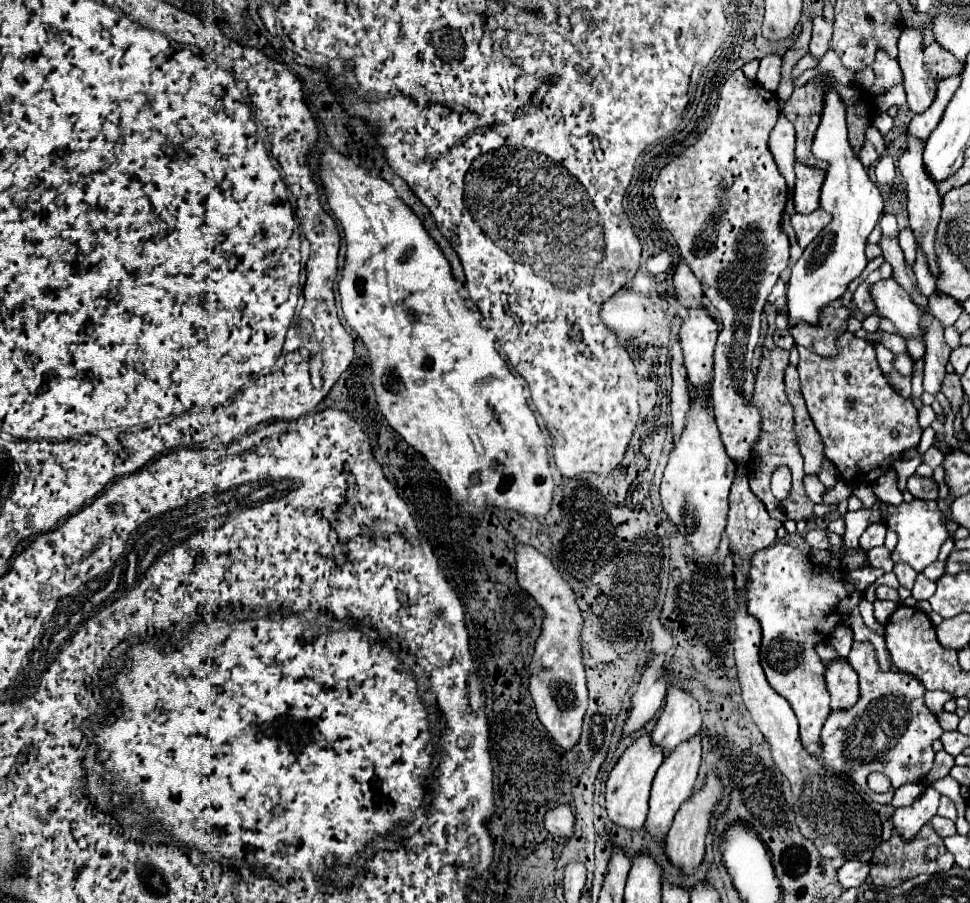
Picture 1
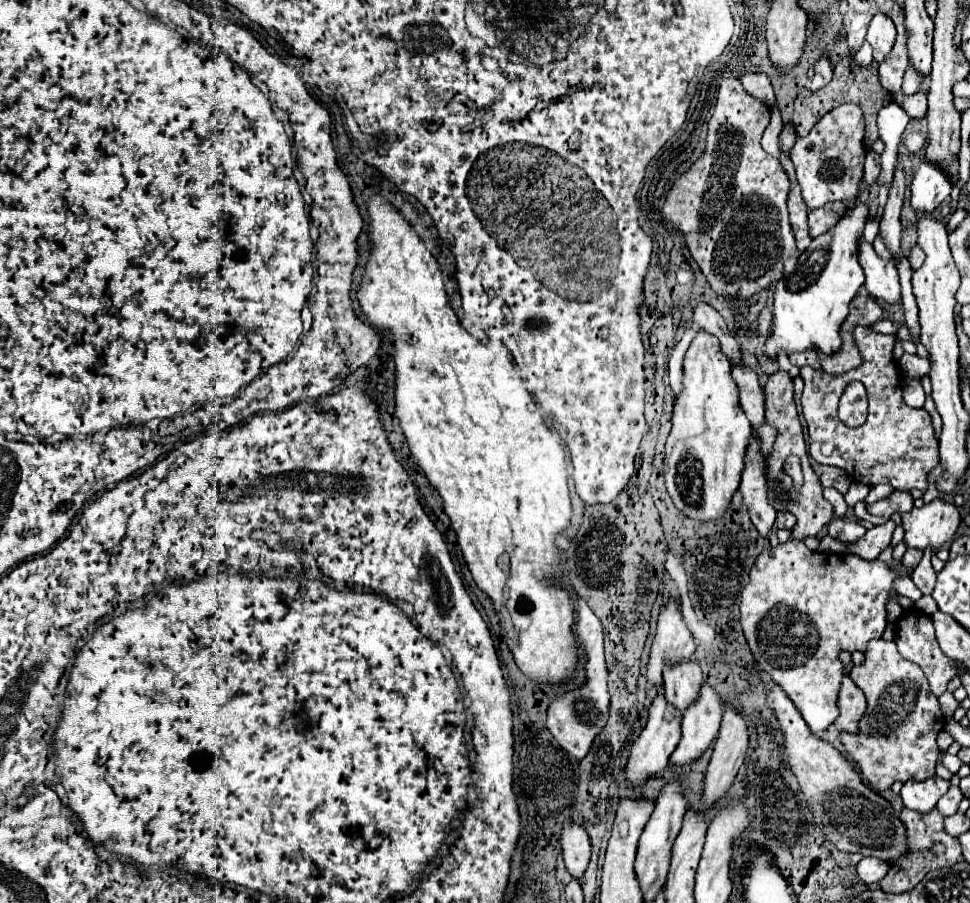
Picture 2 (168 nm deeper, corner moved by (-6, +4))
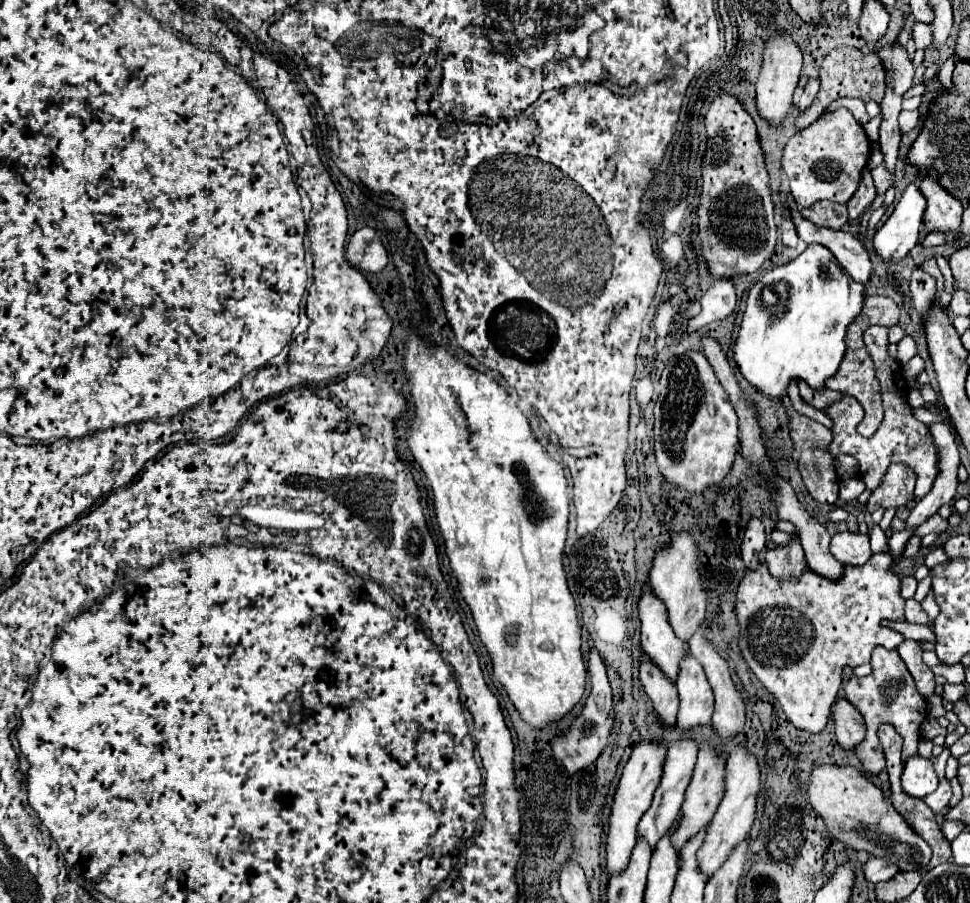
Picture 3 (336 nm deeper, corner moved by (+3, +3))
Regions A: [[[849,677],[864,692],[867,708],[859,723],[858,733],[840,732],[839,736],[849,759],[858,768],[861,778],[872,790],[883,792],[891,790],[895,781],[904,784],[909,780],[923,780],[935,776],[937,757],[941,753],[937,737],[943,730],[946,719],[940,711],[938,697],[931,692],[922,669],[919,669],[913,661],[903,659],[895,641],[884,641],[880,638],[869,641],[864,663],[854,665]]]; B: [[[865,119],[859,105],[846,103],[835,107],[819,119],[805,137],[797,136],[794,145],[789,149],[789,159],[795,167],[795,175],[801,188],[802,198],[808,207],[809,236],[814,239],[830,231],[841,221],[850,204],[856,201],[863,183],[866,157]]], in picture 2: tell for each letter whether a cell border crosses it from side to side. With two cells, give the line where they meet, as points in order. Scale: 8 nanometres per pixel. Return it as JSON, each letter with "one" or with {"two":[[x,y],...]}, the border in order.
{"A":"one","B":{"two":[[850,203],[844,200],[830,200],[822,206],[809,210]]}}

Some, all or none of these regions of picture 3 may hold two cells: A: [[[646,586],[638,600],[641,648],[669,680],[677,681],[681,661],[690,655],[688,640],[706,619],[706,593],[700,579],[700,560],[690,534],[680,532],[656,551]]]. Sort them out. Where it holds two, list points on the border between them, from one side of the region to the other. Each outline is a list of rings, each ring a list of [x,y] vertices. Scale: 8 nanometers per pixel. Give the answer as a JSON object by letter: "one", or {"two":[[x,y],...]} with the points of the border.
{"A":{"two":[[648,584],[650,591],[664,606],[667,621],[672,631],[681,640],[687,642]]}}

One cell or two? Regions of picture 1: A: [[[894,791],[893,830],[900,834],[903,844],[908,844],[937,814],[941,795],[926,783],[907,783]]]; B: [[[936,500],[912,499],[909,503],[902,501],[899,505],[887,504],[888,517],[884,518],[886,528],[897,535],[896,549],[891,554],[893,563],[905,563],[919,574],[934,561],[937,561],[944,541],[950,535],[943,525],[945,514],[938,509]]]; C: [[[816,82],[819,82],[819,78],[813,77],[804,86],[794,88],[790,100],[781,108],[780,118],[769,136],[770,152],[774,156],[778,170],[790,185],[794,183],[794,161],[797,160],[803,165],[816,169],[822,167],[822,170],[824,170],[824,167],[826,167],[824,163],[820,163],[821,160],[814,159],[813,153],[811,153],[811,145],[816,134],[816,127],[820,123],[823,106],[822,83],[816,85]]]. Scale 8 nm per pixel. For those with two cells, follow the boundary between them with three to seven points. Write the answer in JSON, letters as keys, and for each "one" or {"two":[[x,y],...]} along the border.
{"A":{"two":[[928,785],[925,791],[909,805],[898,806],[895,809]]},"B":"one","C":{"two":[[781,114],[784,115],[794,128],[794,157],[796,159]]}}

